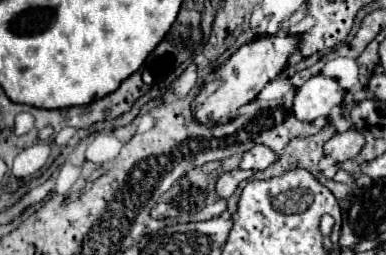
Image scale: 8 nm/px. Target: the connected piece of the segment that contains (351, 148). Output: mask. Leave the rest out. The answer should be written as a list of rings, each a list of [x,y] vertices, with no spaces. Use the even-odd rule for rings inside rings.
[[[349,129],[345,133],[333,135],[325,143],[323,151],[325,151],[325,157],[333,159],[335,163],[341,163],[341,161],[347,161],[347,159],[355,159],[363,145],[365,145],[363,135],[359,131],[355,131],[355,129]]]

